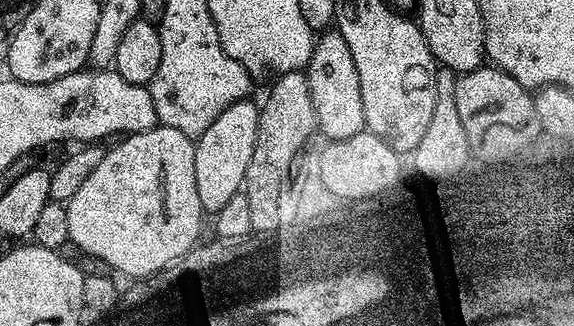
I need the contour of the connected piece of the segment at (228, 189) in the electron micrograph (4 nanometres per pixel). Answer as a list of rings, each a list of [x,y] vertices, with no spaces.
[[[245,98],[226,106],[201,136],[195,137],[194,182],[198,182],[198,202],[202,202],[205,213],[215,214],[241,192],[250,166],[250,154],[254,154],[254,138],[258,134],[259,107]]]

